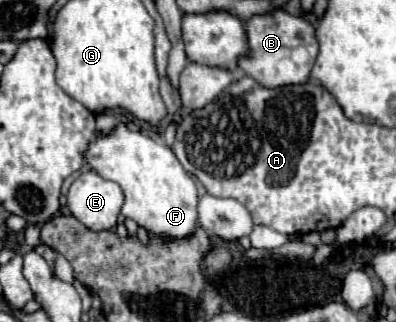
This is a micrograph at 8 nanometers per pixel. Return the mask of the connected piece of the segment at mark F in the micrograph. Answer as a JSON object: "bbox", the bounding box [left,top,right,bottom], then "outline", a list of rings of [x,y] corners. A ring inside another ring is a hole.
{"bbox":[85,124,197,238],"outline":[[[117,124],[111,134],[99,136],[85,152],[87,164],[105,180],[121,186],[125,204],[121,214],[135,220],[141,228],[157,238],[187,238],[197,230],[197,188],[169,146],[157,144],[141,132],[131,132],[125,124]]]}

